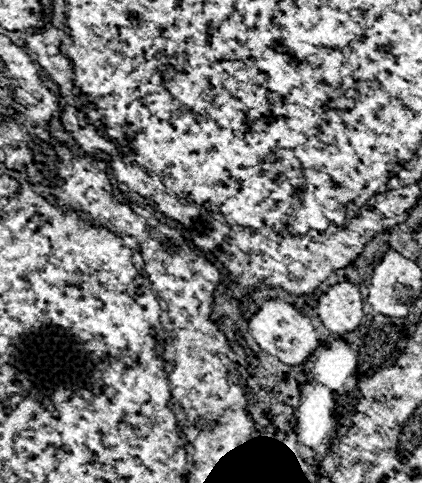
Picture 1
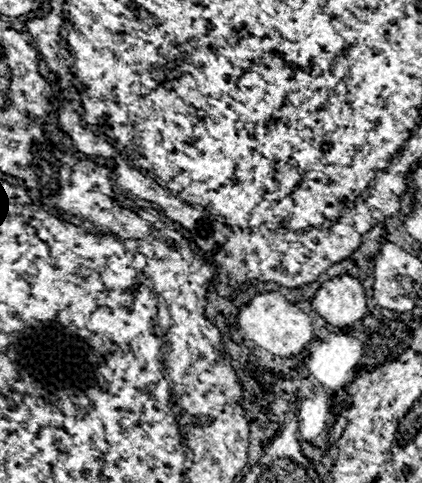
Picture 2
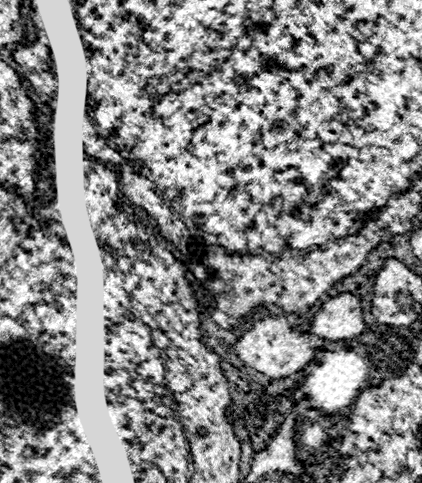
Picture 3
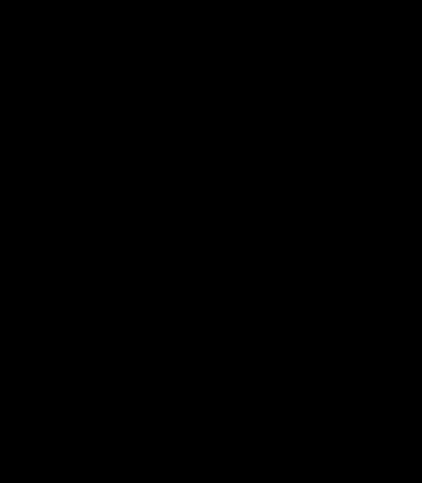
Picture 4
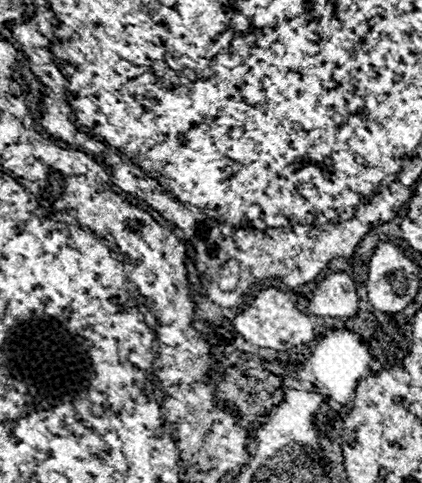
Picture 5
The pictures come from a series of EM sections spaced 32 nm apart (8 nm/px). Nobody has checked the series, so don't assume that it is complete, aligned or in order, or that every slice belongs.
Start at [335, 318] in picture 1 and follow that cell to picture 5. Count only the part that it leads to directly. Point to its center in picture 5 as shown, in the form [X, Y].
[335, 296]

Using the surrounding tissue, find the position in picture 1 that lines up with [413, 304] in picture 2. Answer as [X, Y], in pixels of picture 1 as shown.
[407, 309]

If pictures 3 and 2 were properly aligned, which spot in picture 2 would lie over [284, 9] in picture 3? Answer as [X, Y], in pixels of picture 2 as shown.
[265, 10]

